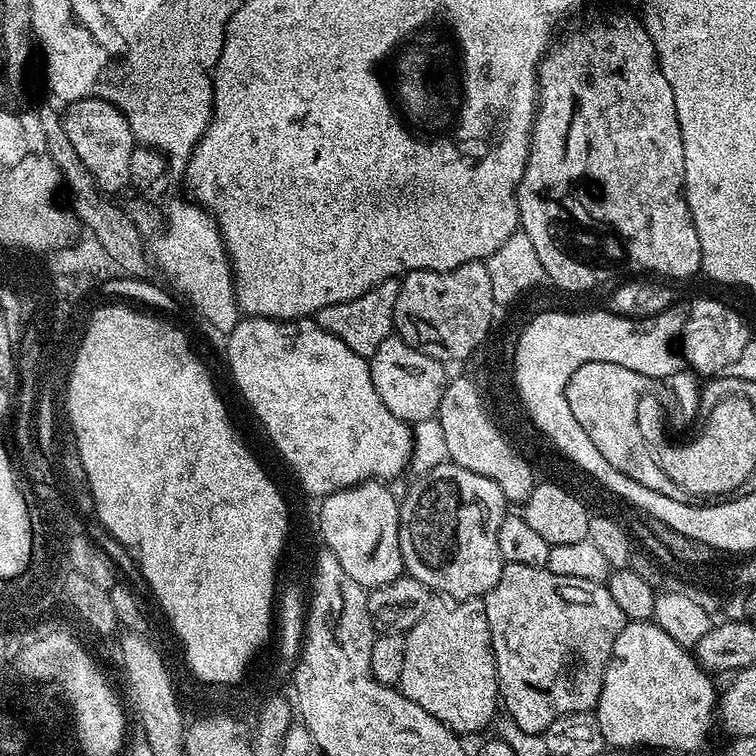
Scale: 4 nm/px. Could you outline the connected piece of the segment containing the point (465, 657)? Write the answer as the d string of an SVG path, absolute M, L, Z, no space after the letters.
M441 599L428 605L426 614L404 636L406 662L402 662L402 678L398 688L408 699L428 711L457 734L480 731L498 712L500 687L496 681L496 663L492 653L492 639L486 622L483 599Z

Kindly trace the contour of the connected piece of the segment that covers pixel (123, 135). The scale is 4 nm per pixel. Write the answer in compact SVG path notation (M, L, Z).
M74 100L63 109L62 119L66 138L74 146L78 158L86 165L86 170L96 180L100 191L113 194L119 188L129 187L130 154L134 147L134 137L126 122L124 113L105 100Z

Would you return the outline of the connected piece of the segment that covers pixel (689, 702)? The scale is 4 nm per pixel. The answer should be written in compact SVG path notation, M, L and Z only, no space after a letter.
M633 620L625 623L624 628L618 634L618 638L612 647L612 653L608 659L608 665L604 667L604 681L602 682L602 694L598 698L594 709L596 723L600 727L602 738L608 748L657 748L657 750L682 750L686 754L696 752L708 740L708 731L714 728L714 713L718 708L718 692L712 689L713 677L705 669L701 668L695 655L689 649L683 648L666 630L662 630L655 622Z

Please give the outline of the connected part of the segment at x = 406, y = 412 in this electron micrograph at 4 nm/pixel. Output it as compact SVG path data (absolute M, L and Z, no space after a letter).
M395 334L387 336L382 346L374 350L368 365L374 390L386 410L412 426L419 420L431 420L437 415L446 383L444 368L445 365L441 361L435 360L430 354L422 354L422 350L410 346Z

